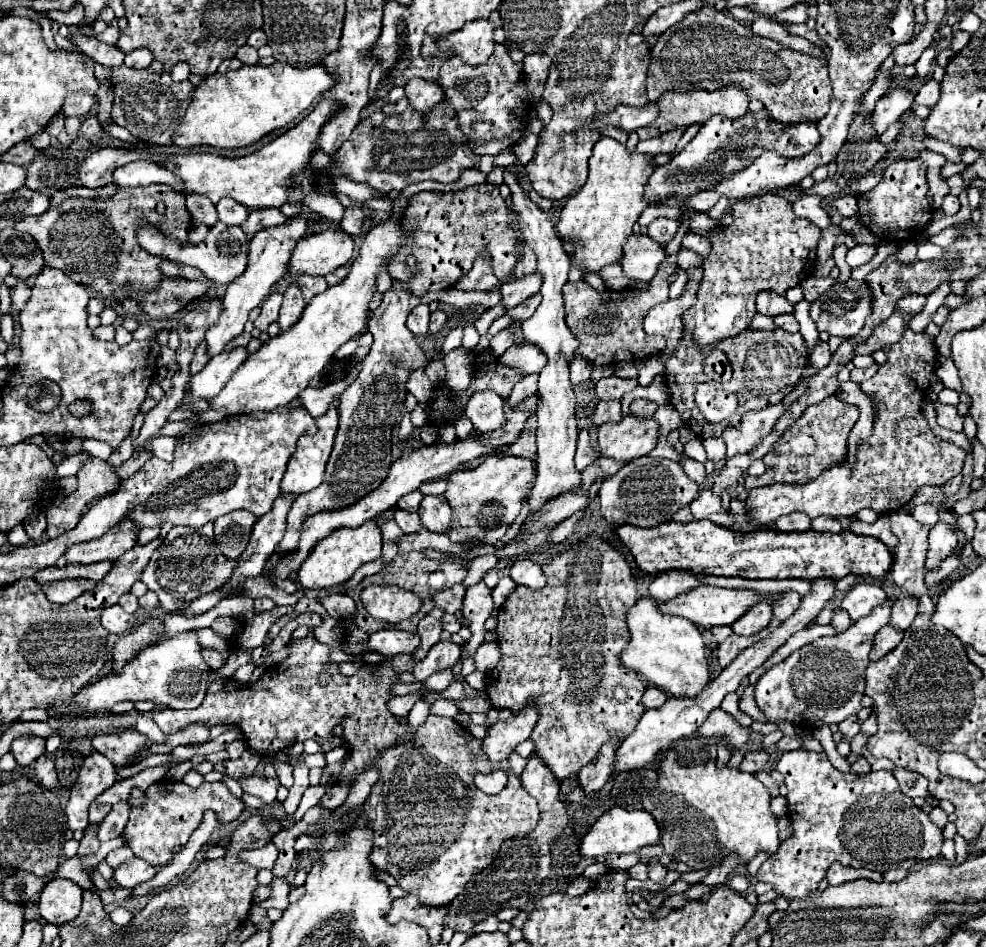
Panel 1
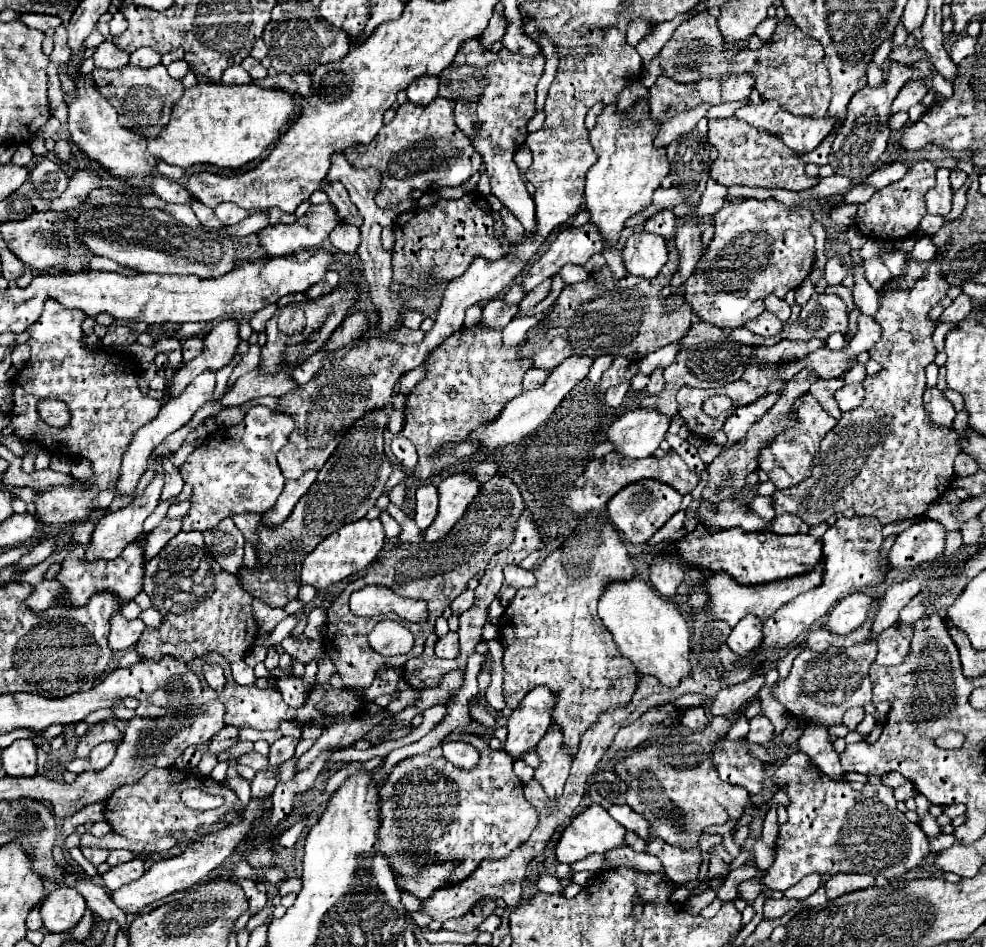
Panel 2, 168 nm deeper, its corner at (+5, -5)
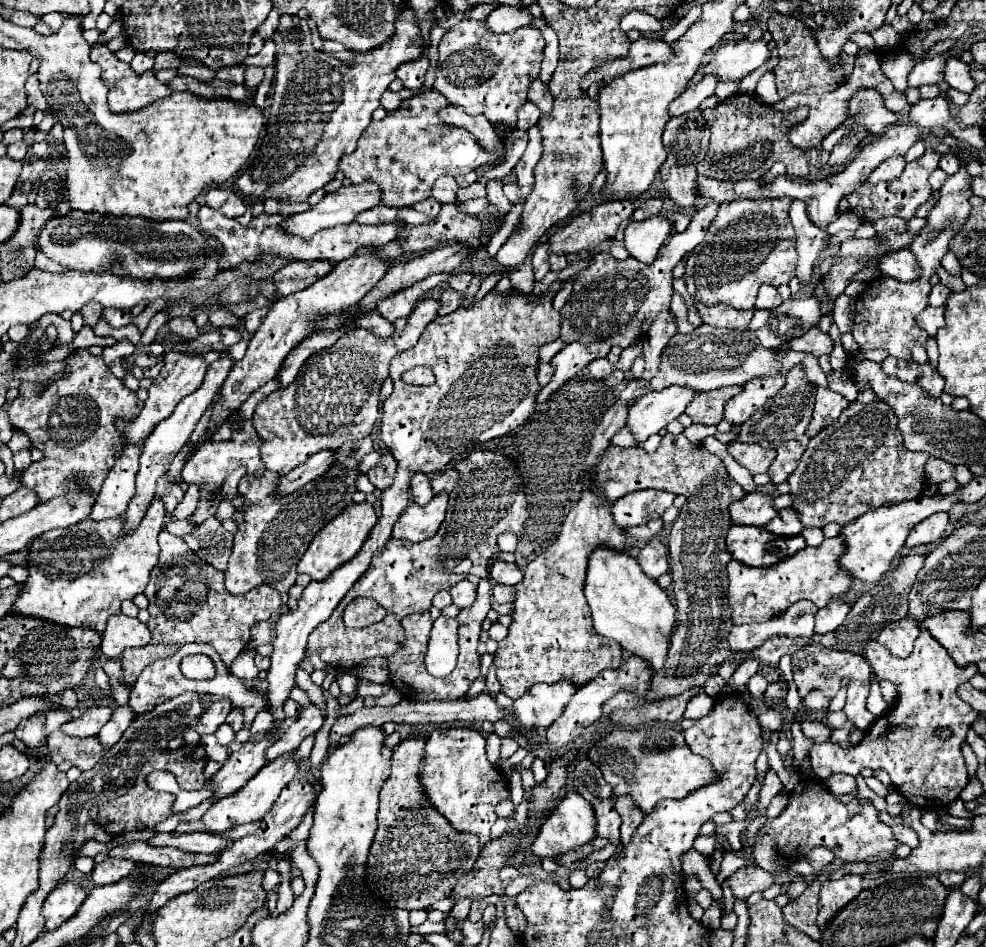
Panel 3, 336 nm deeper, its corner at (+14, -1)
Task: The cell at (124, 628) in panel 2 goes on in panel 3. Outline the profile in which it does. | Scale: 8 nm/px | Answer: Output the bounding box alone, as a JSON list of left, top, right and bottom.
[101,614,149,658]

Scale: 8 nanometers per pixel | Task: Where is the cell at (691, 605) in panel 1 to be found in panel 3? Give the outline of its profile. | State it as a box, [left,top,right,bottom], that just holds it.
[727,538,851,624]

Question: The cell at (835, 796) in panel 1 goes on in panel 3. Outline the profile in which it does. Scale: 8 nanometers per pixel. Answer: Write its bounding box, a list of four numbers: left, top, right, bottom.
[765,776,901,862]

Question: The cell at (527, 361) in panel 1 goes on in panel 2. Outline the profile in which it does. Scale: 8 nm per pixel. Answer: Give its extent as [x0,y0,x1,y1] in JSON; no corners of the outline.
[520,248,692,372]

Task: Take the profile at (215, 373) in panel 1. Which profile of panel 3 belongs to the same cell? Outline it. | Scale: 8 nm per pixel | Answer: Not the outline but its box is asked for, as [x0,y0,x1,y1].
[91,440,145,520]

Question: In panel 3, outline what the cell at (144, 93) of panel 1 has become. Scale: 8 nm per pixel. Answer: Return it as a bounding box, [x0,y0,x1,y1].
[91,44,171,114]

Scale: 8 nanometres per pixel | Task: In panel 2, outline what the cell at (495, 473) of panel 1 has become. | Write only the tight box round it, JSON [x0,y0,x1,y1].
[422,474,480,542]

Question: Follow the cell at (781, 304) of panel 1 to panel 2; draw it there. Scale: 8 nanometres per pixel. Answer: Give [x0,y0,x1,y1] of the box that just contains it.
[764,294,790,322]

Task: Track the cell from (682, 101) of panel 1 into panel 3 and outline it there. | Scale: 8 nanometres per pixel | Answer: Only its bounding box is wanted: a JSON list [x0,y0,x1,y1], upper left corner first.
[687,40,771,88]

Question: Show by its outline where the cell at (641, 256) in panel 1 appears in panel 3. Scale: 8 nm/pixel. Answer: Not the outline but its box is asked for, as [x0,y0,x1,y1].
[625,216,671,264]

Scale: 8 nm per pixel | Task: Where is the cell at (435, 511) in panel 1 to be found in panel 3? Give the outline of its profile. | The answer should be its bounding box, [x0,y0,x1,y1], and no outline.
[411,474,433,506]

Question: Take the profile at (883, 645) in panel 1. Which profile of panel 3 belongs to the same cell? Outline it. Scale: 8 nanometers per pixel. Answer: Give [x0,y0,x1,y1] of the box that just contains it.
[877,618,919,658]

